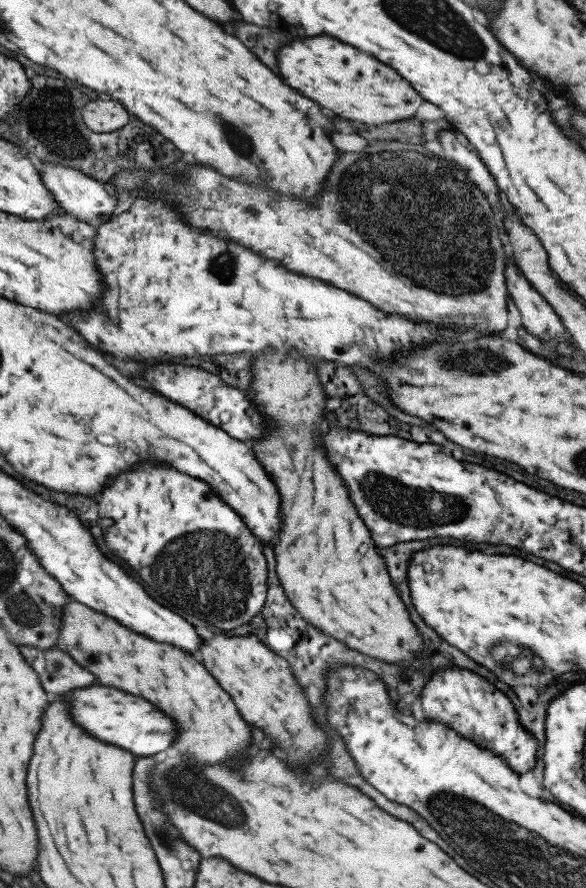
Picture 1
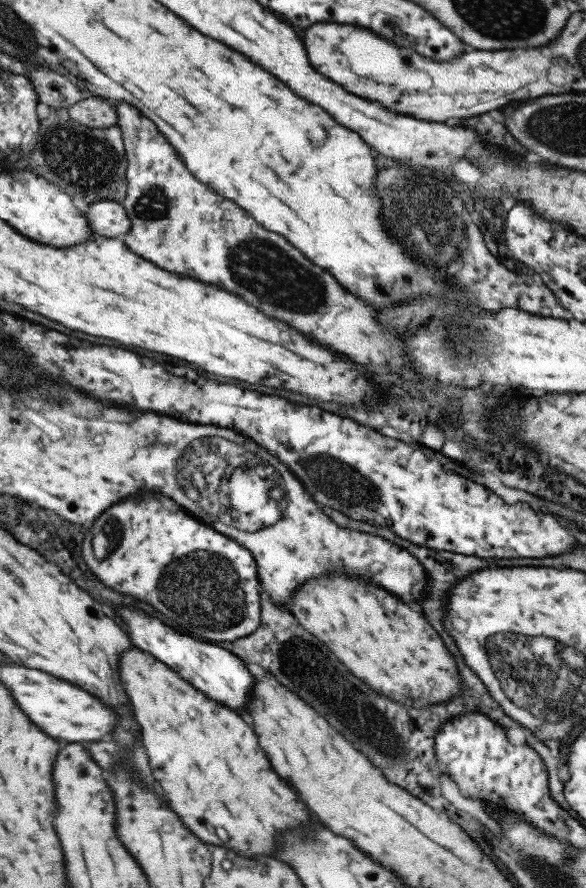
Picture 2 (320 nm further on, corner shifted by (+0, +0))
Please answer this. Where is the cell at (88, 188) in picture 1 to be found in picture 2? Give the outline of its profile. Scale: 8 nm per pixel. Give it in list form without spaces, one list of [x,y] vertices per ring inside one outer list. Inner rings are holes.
[[[96,199],[83,216],[96,236],[123,238],[125,232],[131,229],[131,222],[126,218],[122,205],[112,199]]]

